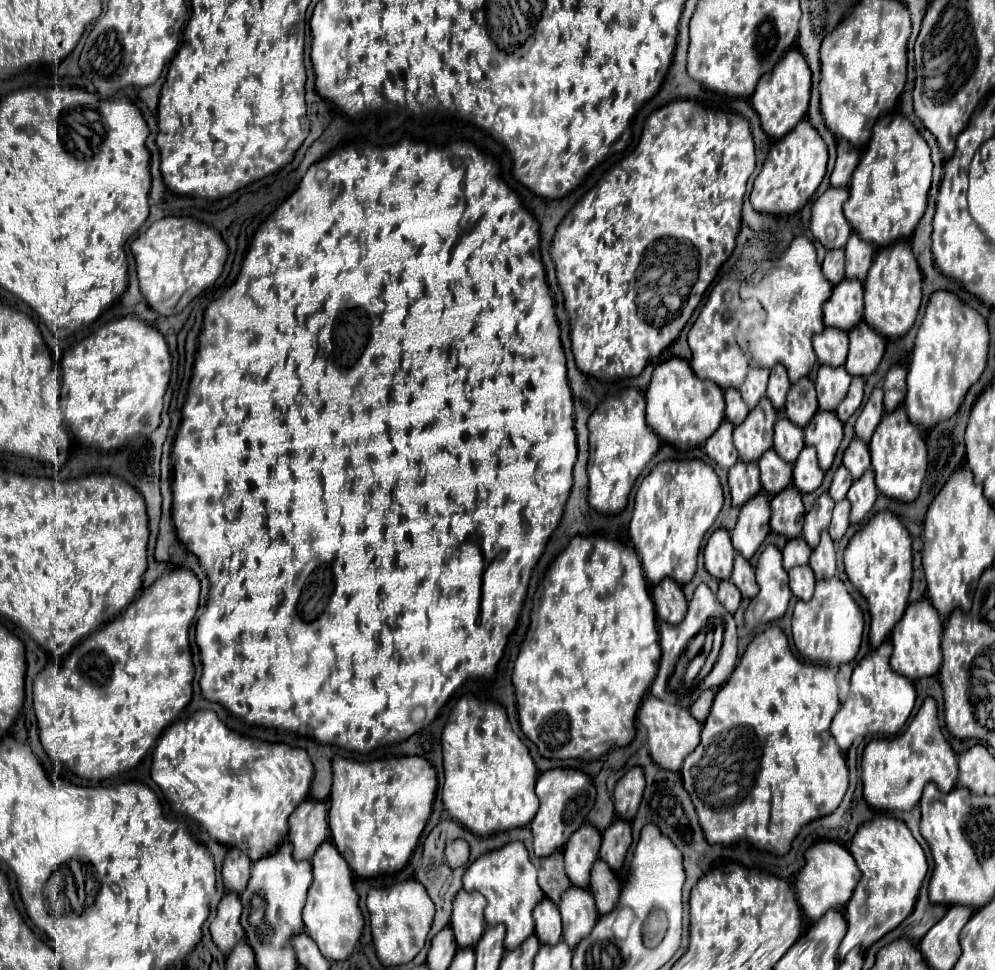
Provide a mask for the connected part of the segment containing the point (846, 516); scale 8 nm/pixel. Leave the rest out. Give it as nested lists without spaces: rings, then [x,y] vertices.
[[[840,500],[840,502],[836,504],[836,508],[834,508],[832,524],[830,524],[830,528],[828,528],[834,542],[838,542],[838,540],[844,536],[848,524],[850,524],[850,502],[848,502],[848,500]]]

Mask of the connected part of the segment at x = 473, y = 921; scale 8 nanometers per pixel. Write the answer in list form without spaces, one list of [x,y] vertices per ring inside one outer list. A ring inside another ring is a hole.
[[[458,892],[454,898],[454,910],[450,920],[456,942],[460,948],[476,946],[486,930],[484,920],[484,896],[478,892]]]

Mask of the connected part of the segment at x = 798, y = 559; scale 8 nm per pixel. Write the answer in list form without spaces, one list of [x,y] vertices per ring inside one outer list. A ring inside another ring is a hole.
[[[796,536],[796,538],[790,538],[782,550],[784,554],[784,568],[790,570],[794,566],[802,566],[802,564],[808,564],[808,558],[810,558],[810,552],[812,548],[808,548],[808,542],[802,538],[802,536]]]

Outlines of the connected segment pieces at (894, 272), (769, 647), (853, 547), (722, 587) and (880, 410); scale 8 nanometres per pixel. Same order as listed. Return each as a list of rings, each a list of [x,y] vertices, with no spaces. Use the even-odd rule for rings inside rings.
[[[898,240],[892,248],[878,248],[876,260],[864,280],[864,320],[876,328],[882,336],[898,338],[904,336],[920,310],[922,300],[922,274],[912,256],[912,248],[906,240]]]
[[[768,626],[762,634],[758,634],[748,644],[744,656],[740,658],[738,666],[734,668],[732,676],[728,678],[728,682],[724,686],[718,688],[718,692],[714,696],[714,704],[712,704],[710,714],[704,722],[702,742],[698,744],[698,748],[692,754],[686,756],[684,766],[682,766],[684,788],[686,788],[686,792],[690,794],[694,806],[696,806],[700,826],[702,826],[704,836],[710,844],[734,844],[738,840],[748,840],[750,844],[754,844],[760,850],[768,850],[768,852],[774,852],[774,854],[782,856],[790,850],[792,840],[796,838],[798,830],[804,824],[808,824],[814,818],[832,814],[840,806],[840,802],[842,802],[842,798],[848,790],[848,766],[846,766],[844,756],[840,754],[840,748],[836,746],[836,742],[830,736],[830,722],[832,722],[838,706],[840,706],[840,702],[838,702],[838,694],[836,694],[836,676],[834,676],[834,672],[828,666],[808,664],[808,662],[798,660],[790,650],[786,634],[778,626]]]
[[[888,510],[874,514],[850,540],[844,552],[844,566],[854,588],[868,600],[872,618],[870,642],[876,648],[884,638],[888,638],[908,606],[912,582],[912,538],[898,516]]]
[[[720,580],[718,582],[718,594],[716,598],[720,600],[720,604],[728,610],[728,612],[736,612],[742,596],[740,596],[740,590],[736,586],[730,584],[730,580]]]
[[[876,386],[876,388],[872,390],[868,402],[864,404],[864,408],[862,408],[858,420],[856,420],[856,426],[854,426],[856,436],[868,444],[870,438],[872,438],[872,434],[874,434],[874,430],[876,430],[876,426],[878,426],[878,422],[880,422],[880,416],[882,416],[882,414],[884,414],[882,388]]]

